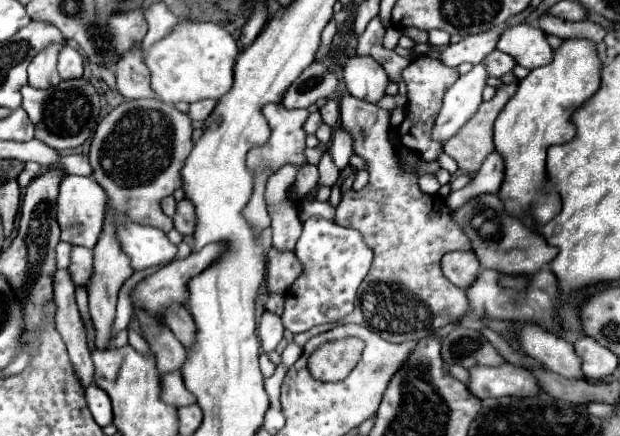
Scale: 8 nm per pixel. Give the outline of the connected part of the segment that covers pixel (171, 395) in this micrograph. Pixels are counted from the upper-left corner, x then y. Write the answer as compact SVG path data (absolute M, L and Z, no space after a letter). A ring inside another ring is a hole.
M170 371L162 377L162 399L166 403L174 403L176 407L196 403L196 397L184 387L180 371Z

